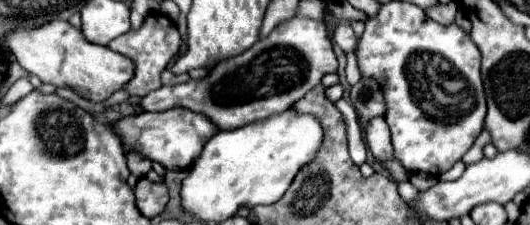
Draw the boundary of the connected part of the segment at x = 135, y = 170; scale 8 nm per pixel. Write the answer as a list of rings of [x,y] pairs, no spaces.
[[[131,151],[126,157],[127,166],[131,174],[137,178],[144,177],[149,172],[149,170],[152,169],[152,162],[146,158],[143,158],[142,156],[139,156],[139,154],[136,152]]]

